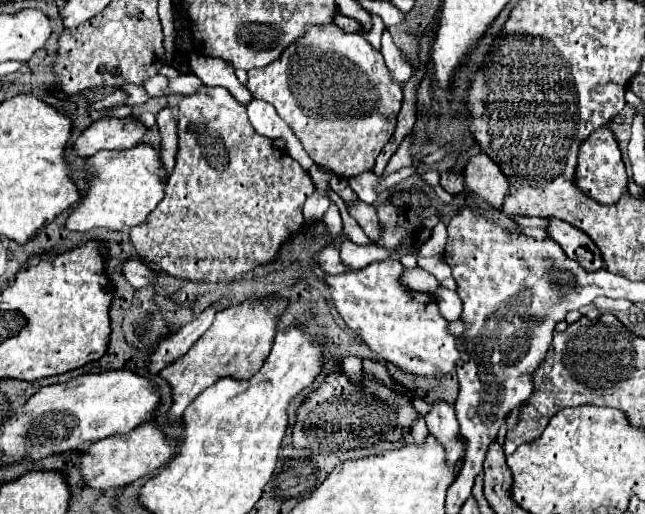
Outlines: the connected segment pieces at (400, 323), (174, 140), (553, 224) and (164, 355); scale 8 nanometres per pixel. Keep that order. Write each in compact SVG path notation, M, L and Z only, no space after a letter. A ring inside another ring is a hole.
M388 258L372 262L364 270L352 270L340 276L324 276L324 282L330 288L332 304L346 326L380 358L410 374L434 378L444 376L456 366L458 360L464 360L464 354L458 352L460 338L448 334L448 322L440 316L430 294L408 290L400 282L402 272L404 266L400 260Z
M164 108L156 114L156 126L162 136L162 144L160 144L162 168L170 176L174 170L174 156L178 150L178 128L176 128L176 120L174 120L170 108Z
M548 218L546 234L562 246L562 250L568 254L568 258L580 262L586 270L596 270L596 268L604 266L604 260L600 258L596 244L582 230L570 226L568 222L564 222L560 218Z
M223 296L212 306L207 308L197 316L193 321L180 328L178 332L174 332L170 338L166 338L152 354L152 360L148 364L148 372L150 374L158 374L162 368L166 368L168 364L172 364L174 360L178 360L182 354L188 352L188 348L194 344L194 340L198 340L214 321L217 312L226 308L231 300L231 296Z

